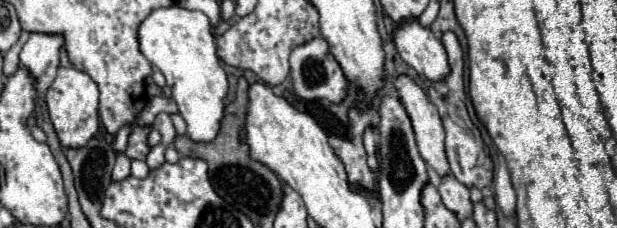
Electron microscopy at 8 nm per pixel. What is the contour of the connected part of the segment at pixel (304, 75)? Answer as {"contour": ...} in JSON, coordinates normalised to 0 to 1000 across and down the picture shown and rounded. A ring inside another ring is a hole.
{"contour":[[[512,162],[486,206],[480,206],[470,241],[470,303],[473,303],[473,373],[483,425],[496,443],[509,434],[532,434],[535,452],[551,452],[561,417],[561,338],[548,285],[548,268],[535,241],[532,189],[522,162]]]}

